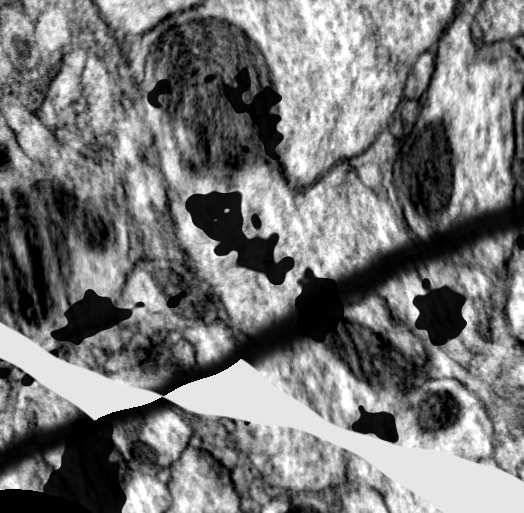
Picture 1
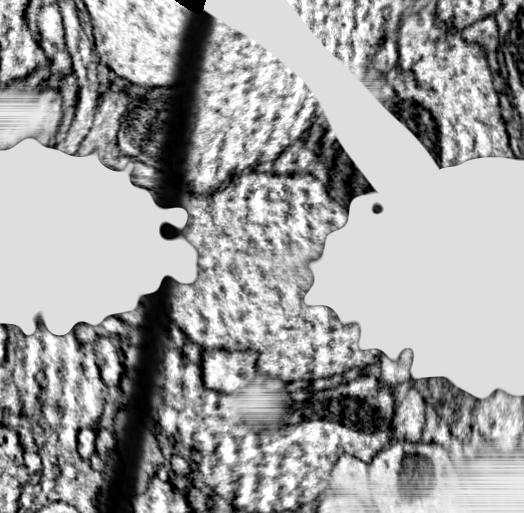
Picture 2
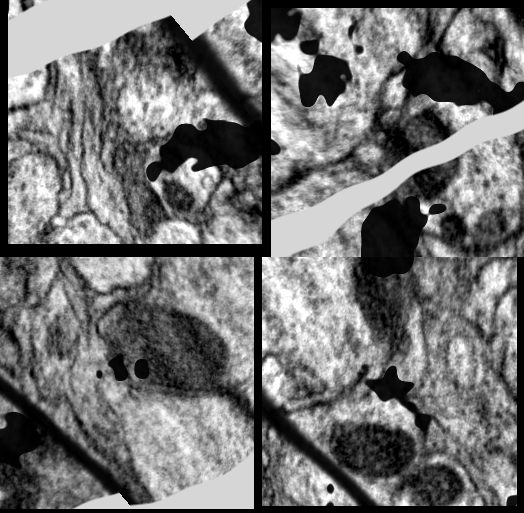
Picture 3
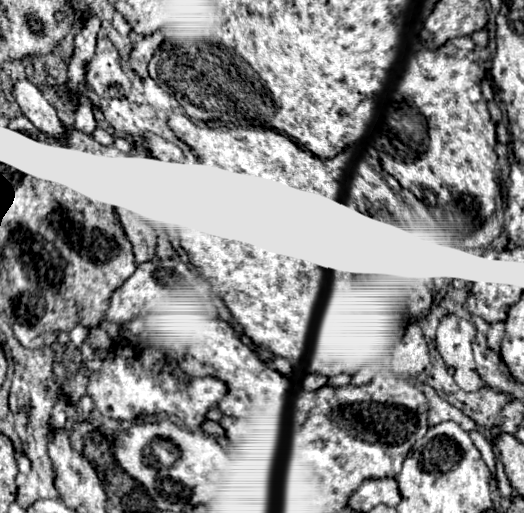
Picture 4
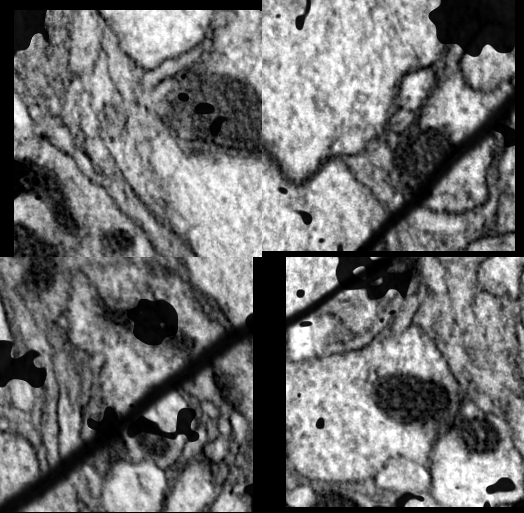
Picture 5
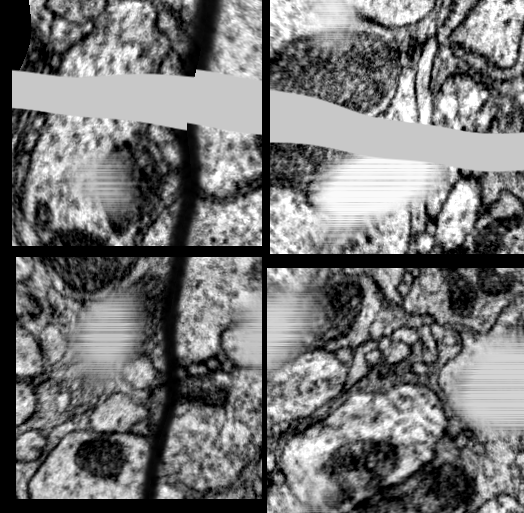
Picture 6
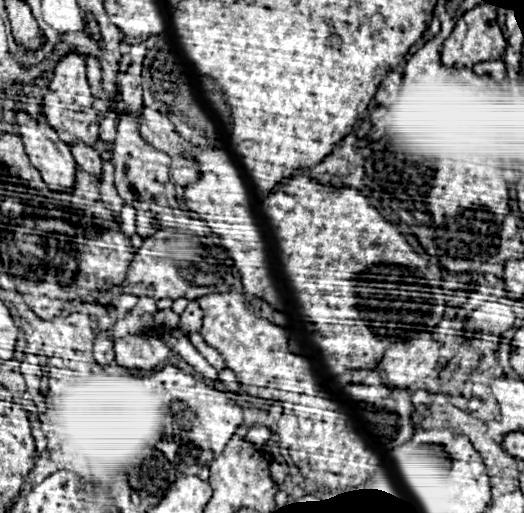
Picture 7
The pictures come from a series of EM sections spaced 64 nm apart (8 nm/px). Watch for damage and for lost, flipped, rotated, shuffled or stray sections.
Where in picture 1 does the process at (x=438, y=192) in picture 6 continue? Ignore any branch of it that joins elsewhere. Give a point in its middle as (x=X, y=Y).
(x=65, y=110)

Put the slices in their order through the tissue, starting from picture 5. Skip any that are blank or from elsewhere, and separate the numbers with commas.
5, 3, 4, 1, 7, 2, 6

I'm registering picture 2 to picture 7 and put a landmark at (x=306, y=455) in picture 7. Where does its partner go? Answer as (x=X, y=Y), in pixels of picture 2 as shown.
(x=243, y=494)

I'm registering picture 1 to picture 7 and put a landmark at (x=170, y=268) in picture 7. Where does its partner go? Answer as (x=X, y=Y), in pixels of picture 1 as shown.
(x=161, y=302)

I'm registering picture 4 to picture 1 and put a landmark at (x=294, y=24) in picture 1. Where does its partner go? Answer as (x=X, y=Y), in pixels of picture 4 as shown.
(x=278, y=40)

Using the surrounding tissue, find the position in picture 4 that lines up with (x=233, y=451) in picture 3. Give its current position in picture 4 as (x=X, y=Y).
(x=304, y=179)

